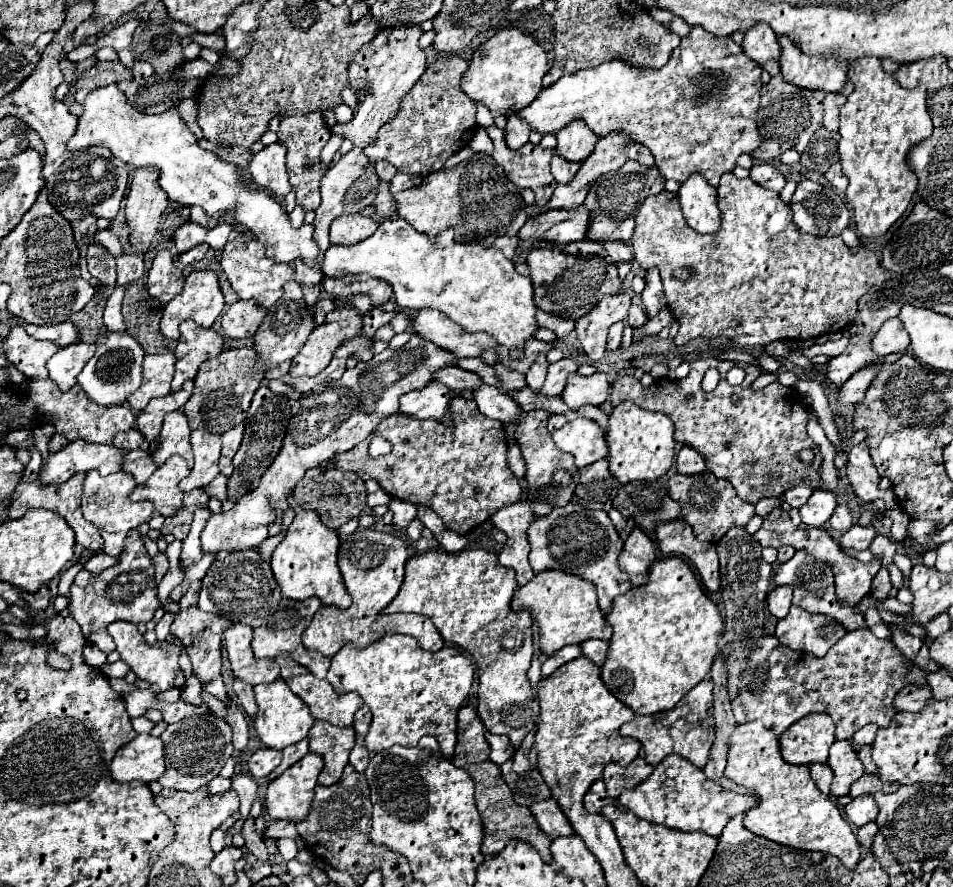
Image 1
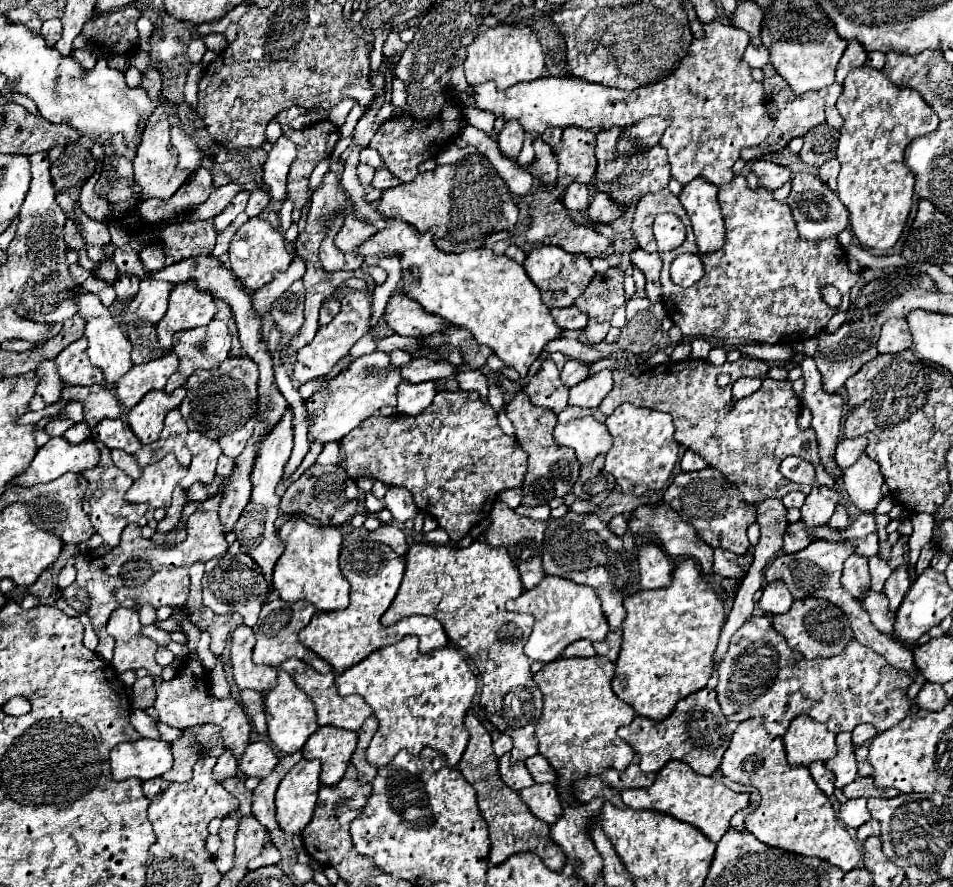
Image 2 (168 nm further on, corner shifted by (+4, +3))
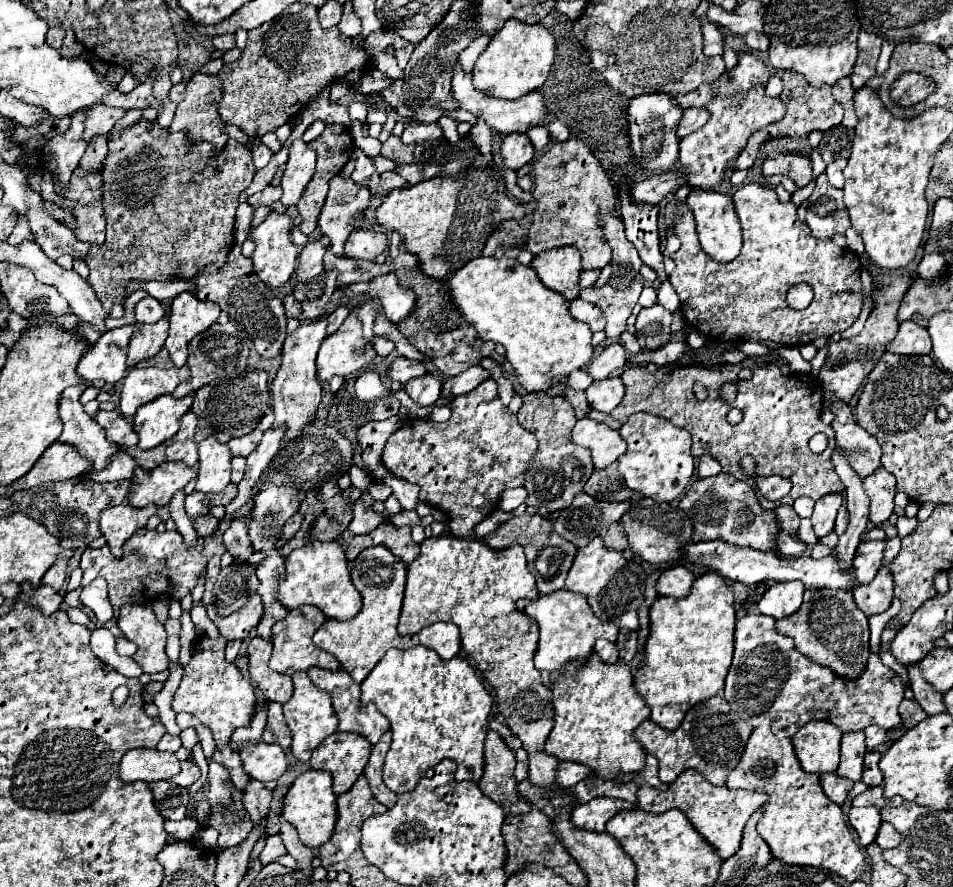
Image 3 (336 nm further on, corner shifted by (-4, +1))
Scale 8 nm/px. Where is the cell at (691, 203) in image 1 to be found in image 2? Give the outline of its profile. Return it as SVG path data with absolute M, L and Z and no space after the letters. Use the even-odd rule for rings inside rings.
M694 178L680 192L680 202L690 216L700 252L714 252L724 244L724 220L718 206L718 188L704 178Z

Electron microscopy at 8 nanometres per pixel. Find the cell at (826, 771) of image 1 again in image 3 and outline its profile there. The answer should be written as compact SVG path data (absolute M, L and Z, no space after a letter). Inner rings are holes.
M826 772L826 774L820 774L820 782L822 782L822 788L824 788L824 794L832 800L832 802L836 802L838 806L842 806L844 802L846 802L846 798L848 798L848 792L852 790L852 786L854 786L854 782L850 782L850 780L846 780L846 778L840 778L838 774L830 774L830 772Z

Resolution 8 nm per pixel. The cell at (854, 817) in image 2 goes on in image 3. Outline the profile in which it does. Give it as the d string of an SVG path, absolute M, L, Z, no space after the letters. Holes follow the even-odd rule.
M870 806L870 808L852 808L850 814L848 814L848 818L850 818L852 828L860 836L860 844L862 846L870 846L876 840L878 828L882 824L880 810L874 808L874 806Z

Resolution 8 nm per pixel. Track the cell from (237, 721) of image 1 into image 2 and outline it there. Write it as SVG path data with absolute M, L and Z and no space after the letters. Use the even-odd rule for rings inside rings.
M218 660L212 676L210 676L210 692L214 698L230 698L230 686L226 682L226 676L224 676L224 670L222 670L222 662Z

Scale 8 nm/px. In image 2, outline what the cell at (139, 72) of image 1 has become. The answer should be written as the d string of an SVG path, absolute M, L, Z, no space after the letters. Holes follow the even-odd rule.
M148 70L146 74L142 74L142 88L150 94L150 98L158 98L162 90L162 80L158 70Z

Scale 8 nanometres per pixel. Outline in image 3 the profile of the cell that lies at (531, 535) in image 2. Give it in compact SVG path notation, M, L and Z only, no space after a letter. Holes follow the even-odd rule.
M526 512L522 516L512 516L508 522L500 524L494 532L484 536L484 540L492 548L506 548L516 542L526 542L524 550L526 550L526 558L528 558L528 568L530 568L532 576L536 578L540 594L552 594L552 592L564 588L566 574L568 574L570 564L574 562L574 556L576 556L576 546L566 542L562 536L558 536L552 530L552 520L546 520L540 514Z

